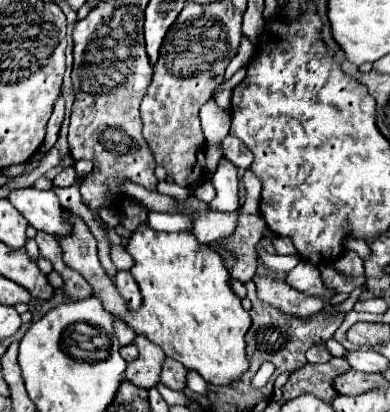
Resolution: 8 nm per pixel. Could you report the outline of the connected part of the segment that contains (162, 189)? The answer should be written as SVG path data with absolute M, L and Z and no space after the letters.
M165 182L160 183L158 185L158 191L160 193L168 193L169 196L172 196L179 201L184 201L191 196L191 193L186 187L181 187L174 182L168 182L168 185L166 185Z

